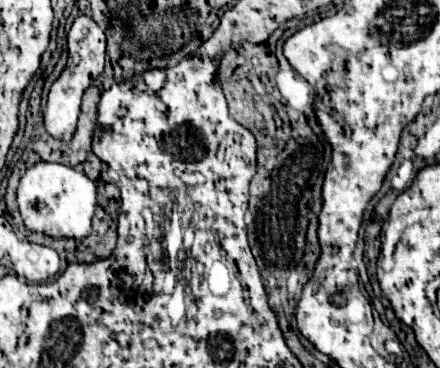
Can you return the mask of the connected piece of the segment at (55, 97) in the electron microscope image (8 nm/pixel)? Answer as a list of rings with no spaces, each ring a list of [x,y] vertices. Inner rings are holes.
[[[79,16],[79,18],[75,18],[75,22],[69,30],[67,42],[69,42],[67,68],[63,70],[59,80],[53,82],[53,86],[49,90],[47,108],[43,112],[47,132],[55,140],[63,140],[63,142],[69,142],[73,138],[73,132],[77,128],[77,120],[81,114],[81,98],[83,98],[85,88],[89,88],[89,84],[103,72],[103,66],[105,66],[105,32],[99,26],[95,26],[95,22],[89,16]]]

